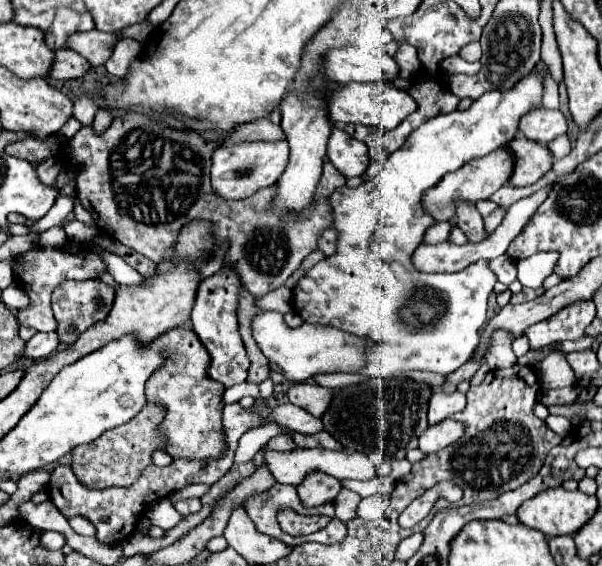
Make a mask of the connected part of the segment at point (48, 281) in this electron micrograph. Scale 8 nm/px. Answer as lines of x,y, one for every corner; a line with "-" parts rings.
33,248
25,254
25,264
17,272
17,282
23,286
23,290
29,294
31,304
25,310
17,312
17,320
21,326
31,326
35,330
51,332
57,328
57,322
51,312
51,292
65,280
87,280
87,278
99,278
99,274
105,272
105,264
89,250
81,248
77,254
65,254
63,250
45,250
45,248

